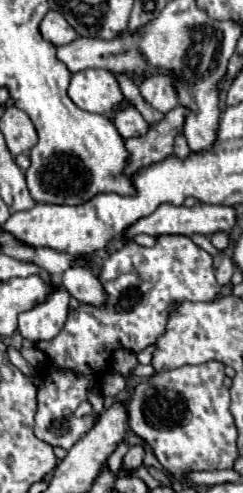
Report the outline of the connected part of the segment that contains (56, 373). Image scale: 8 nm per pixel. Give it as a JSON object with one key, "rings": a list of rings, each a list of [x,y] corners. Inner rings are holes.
{"rings":[[[163,234],[155,236],[155,240],[157,242],[151,248],[127,242],[123,248],[115,250],[103,262],[99,278],[109,296],[107,304],[101,308],[83,304],[77,310],[71,310],[63,330],[53,340],[35,344],[51,362],[51,366],[45,368],[43,386],[37,390],[39,408],[35,414],[35,436],[47,444],[69,450],[91,430],[93,416],[103,410],[99,374],[111,370],[111,354],[115,348],[139,352],[145,344],[155,344],[165,332],[167,316],[175,302],[211,302],[221,294],[211,254],[197,248],[189,236]],[[83,400],[91,402],[93,414],[75,418],[73,410]],[[53,422],[61,424],[63,434],[55,434],[51,430]]]}

